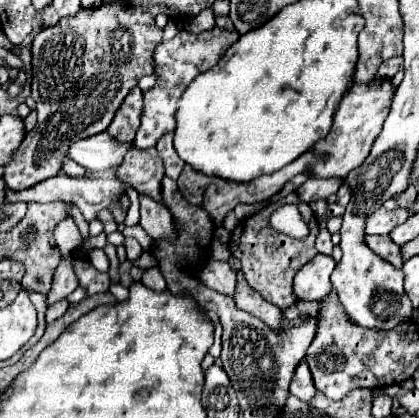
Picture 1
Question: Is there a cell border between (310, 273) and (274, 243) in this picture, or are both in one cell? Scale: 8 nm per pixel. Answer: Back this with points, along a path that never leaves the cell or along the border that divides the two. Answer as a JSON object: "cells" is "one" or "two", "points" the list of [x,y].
{"cells":"two","points":[[297,301],[293,286],[295,274],[318,254]]}

